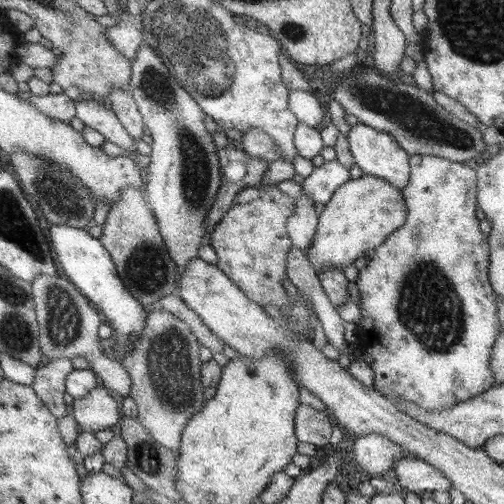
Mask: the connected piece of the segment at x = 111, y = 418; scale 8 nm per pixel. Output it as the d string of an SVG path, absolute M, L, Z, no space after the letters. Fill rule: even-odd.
M104 384L97 385L79 400L72 400L72 417L83 432L110 430L121 415L120 399Z

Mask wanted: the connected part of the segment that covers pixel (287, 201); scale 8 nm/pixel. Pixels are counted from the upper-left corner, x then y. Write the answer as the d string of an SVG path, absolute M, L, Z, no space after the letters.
M274 184L242 187L234 196L234 204L210 233L209 244L217 255L217 266L252 302L266 306L276 304L290 309L290 300L282 281L288 278L288 256L294 243L287 230L288 219L296 210L294 200Z

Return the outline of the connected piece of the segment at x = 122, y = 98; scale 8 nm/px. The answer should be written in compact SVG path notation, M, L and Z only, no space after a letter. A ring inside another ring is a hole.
M115 89L109 99L108 106L115 112L128 134L133 136L134 139L141 139L142 128L144 128L145 124L131 92L129 90Z

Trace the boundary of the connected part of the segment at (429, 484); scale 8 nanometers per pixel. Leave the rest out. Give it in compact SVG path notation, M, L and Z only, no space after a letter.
M405 457L396 462L394 468L399 484L412 493L431 495L435 490L450 491L453 488L444 473L424 460Z

